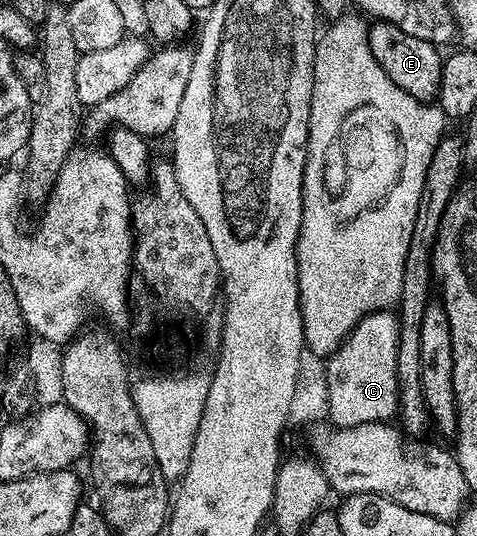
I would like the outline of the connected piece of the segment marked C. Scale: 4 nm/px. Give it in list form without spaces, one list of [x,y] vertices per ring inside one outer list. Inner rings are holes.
[[[380,312],[364,314],[359,323],[351,330],[335,353],[326,359],[328,408],[330,421],[336,427],[363,425],[366,422],[390,423],[394,414],[400,413],[398,384],[398,340],[399,319],[394,313]]]

